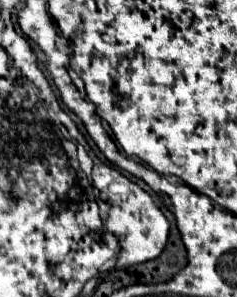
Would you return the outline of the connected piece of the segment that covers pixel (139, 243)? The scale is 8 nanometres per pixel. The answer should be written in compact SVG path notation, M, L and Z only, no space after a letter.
M95 159L95 167L93 167L93 185L99 189L101 197L111 205L107 217L107 229L119 237L119 245L121 245L121 253L118 254L115 268L127 268L157 259L167 245L169 221L161 213L161 209L153 203L149 193L143 191L131 179L127 179L121 171L113 169L111 165L99 159Z

